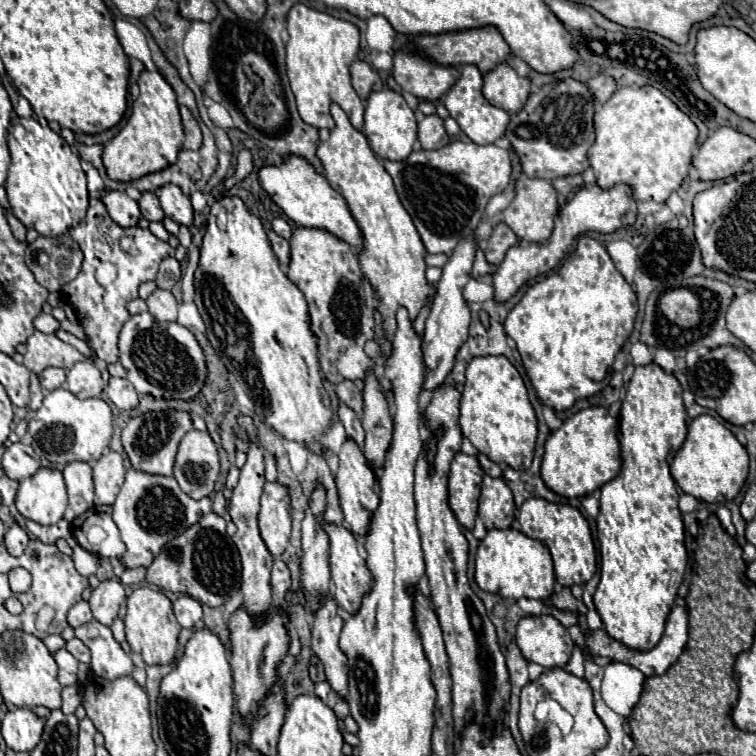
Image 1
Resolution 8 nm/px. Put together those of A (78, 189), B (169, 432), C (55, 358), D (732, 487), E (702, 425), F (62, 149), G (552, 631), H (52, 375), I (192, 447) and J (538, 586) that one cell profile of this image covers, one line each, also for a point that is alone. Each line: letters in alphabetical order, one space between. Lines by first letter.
A F
B
C
D E
G
H
I
J

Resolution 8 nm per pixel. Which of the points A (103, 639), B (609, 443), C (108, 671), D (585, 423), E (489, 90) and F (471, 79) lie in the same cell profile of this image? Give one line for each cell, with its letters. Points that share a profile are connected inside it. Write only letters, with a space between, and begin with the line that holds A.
A C
B D
E
F

